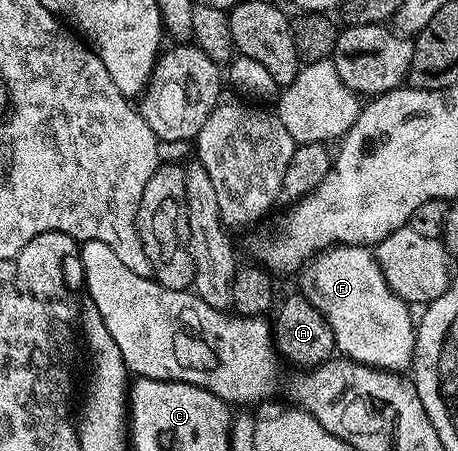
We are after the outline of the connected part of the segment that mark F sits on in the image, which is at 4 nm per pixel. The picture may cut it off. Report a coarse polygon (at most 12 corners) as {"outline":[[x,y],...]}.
{"outline":[[335,245],[299,271],[340,356],[413,364],[409,302],[363,245]]}

